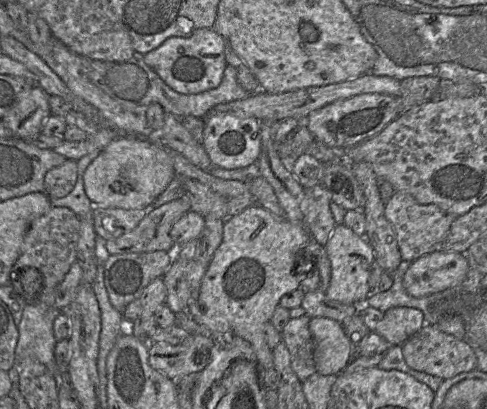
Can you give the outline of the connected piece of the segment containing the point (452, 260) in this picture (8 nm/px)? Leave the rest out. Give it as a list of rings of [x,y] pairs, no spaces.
[[[433,251],[411,262],[403,287],[410,296],[421,298],[461,285],[469,271],[466,254]]]

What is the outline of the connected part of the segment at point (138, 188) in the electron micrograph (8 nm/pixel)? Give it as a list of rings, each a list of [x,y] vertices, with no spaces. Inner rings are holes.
[[[144,137],[111,141],[84,174],[85,192],[96,208],[140,210],[152,204],[176,177],[171,153]]]

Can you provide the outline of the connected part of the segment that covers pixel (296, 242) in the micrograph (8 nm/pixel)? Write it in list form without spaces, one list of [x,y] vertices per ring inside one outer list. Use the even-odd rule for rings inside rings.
[[[258,204],[225,219],[222,242],[208,264],[197,300],[187,306],[186,312],[207,328],[222,348],[233,348],[233,338],[241,338],[251,345],[259,370],[274,368],[273,350],[264,339],[264,327],[281,298],[299,288],[297,266],[308,259],[304,257],[299,263],[311,239],[304,222],[277,216]]]

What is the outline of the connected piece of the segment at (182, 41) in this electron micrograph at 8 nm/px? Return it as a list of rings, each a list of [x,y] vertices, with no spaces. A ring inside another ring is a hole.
[[[201,28],[187,37],[170,37],[158,48],[144,55],[144,62],[174,91],[199,94],[217,88],[225,68],[225,39],[213,28]]]

